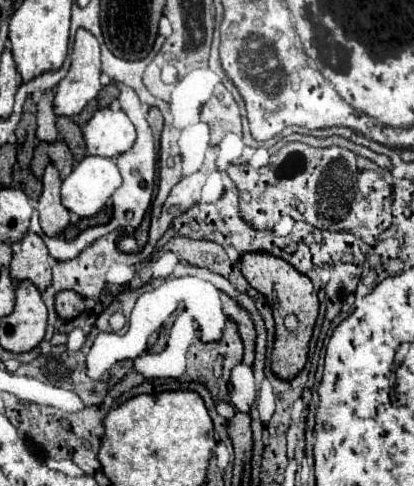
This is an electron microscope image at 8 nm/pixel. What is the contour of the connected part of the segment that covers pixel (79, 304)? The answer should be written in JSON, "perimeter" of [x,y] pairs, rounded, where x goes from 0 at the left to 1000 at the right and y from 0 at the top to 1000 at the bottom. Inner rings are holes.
{"perimeter":[[[147,599],[133,615],[133,640],[152,660],[171,660],[205,640],[200,611],[191,611],[181,599]]]}

